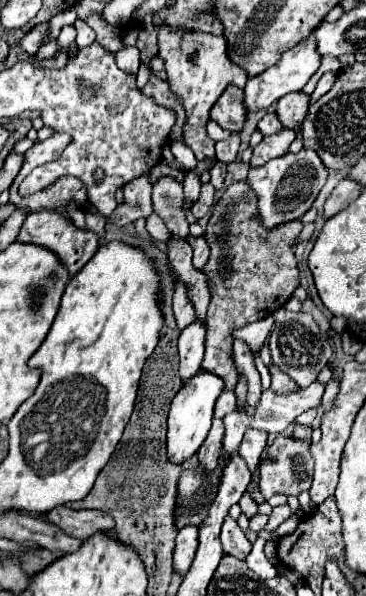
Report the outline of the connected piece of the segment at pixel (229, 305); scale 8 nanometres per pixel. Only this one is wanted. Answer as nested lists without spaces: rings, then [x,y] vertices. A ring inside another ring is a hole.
[[[233,181],[211,209],[205,231],[211,255],[203,267],[211,291],[211,303],[207,307],[207,341],[201,369],[223,377],[225,389],[235,389],[239,383],[239,371],[235,369],[231,355],[233,331],[273,315],[275,309],[287,303],[299,285],[299,271],[293,253],[301,229],[301,219],[277,225],[275,229],[263,227],[257,197],[247,181]]]

